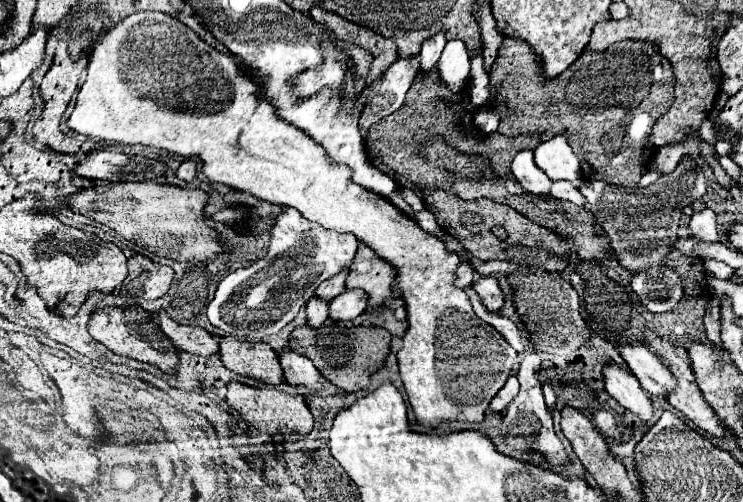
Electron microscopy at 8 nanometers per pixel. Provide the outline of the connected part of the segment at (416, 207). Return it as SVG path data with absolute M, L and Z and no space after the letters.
M398 188L398 192L402 194L402 198L406 200L406 204L414 210L414 212L420 212L420 210L424 210L426 206L424 206L424 202L412 192L412 190L408 190L408 188Z

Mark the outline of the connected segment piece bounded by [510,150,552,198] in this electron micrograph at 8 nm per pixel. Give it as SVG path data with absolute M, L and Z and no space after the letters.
M520 150L510 164L510 172L522 184L522 188L526 188L526 192L536 194L540 198L552 198L552 180L534 164L532 150Z

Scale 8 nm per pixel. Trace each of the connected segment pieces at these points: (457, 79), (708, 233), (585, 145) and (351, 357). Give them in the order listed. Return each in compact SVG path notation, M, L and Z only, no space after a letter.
M458 39L447 42L440 62L438 62L440 80L454 92L466 88L470 80L470 60L465 44Z
M704 208L692 216L692 234L704 242L718 242L718 228L716 228L716 214L710 208Z
M504 38L502 46L500 46L500 54L490 70L490 84L496 88L496 102L494 102L494 110L502 116L500 120L500 128L498 132L504 134L504 136L520 136L520 134L528 134L528 136L540 136L540 142L544 140L550 140L554 138L556 134L566 134L568 136L568 144L572 146L574 154L580 158L580 166L582 166L582 176L584 180L606 180L606 182L612 182L616 186L630 186L630 188L636 188L642 174L646 172L646 160L650 160L650 156L654 156L656 148L650 144L650 132L652 132L652 126L654 122L672 106L674 102L674 84L676 84L676 78L672 74L672 66L670 62L658 52L658 48L650 42L636 42L636 40L626 40L626 42L618 42L618 44L612 44L608 48L608 52L582 52L582 56L564 72L560 74L558 78L554 80L542 80L542 70L540 70L540 62L534 54L534 50L520 38Z
M328 322L318 332L308 326L294 328L290 336L290 348L314 362L320 374L330 380L336 388L344 392L360 392L368 386L370 376L384 366L386 356L390 354L390 332L374 326L358 326L358 328L342 328L340 324Z

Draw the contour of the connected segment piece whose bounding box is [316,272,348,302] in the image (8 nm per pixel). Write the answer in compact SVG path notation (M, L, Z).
M342 272L338 276L334 276L334 280L326 280L326 284L320 284L318 290L316 290L316 296L330 302L332 298L336 298L338 294L342 294L346 288L344 288L344 280L346 280L346 274L348 272Z

